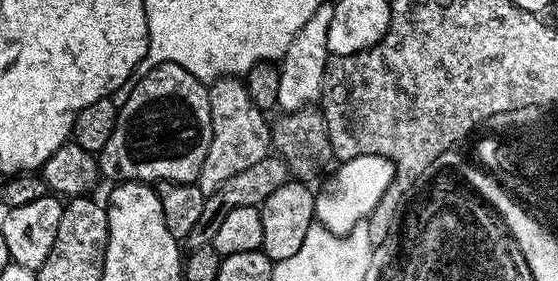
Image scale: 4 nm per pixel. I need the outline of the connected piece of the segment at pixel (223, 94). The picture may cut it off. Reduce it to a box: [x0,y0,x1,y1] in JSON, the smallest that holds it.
[196,76,271,197]

